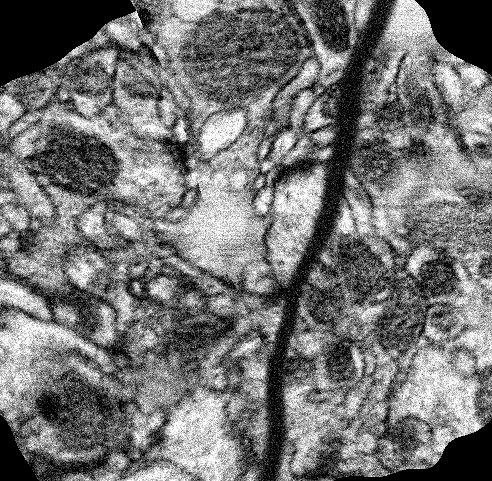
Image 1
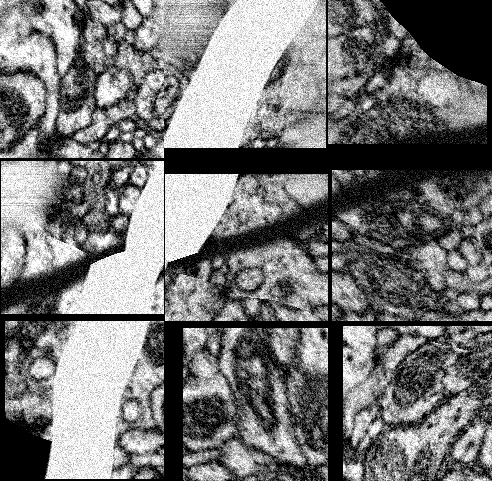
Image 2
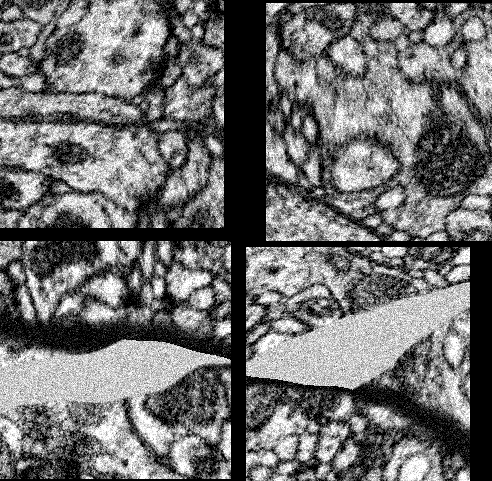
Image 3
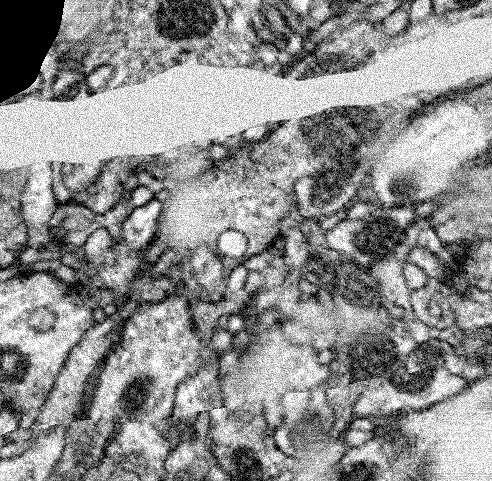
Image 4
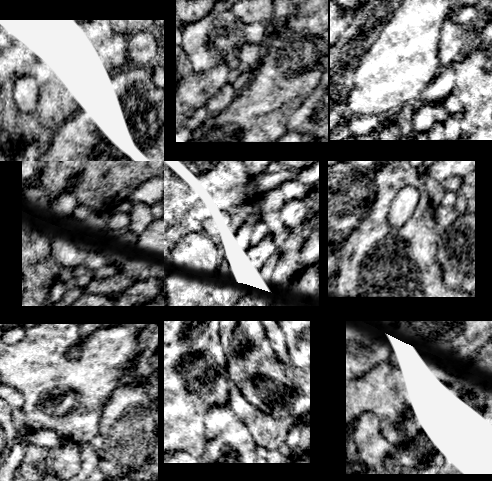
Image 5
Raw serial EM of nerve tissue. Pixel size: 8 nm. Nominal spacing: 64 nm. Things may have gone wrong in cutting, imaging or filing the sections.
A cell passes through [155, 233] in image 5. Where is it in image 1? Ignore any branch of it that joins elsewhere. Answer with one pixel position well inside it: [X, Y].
[162, 290]

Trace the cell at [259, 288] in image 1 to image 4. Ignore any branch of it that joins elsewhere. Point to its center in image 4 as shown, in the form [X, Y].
[147, 289]

